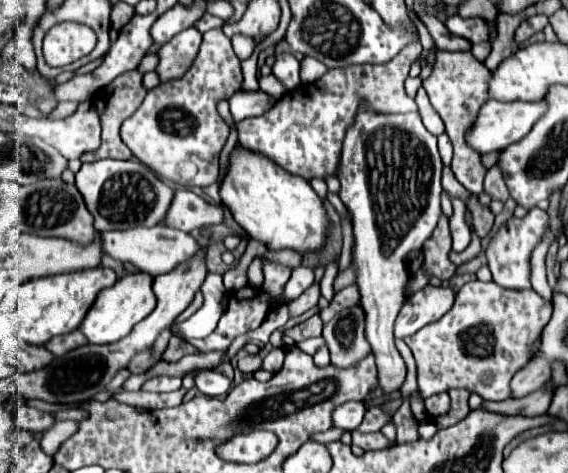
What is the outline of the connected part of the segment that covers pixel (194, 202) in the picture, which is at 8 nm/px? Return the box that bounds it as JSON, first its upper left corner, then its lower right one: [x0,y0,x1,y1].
[167,189,223,233]

